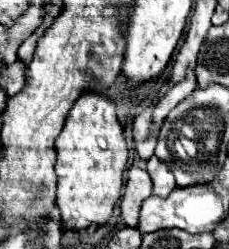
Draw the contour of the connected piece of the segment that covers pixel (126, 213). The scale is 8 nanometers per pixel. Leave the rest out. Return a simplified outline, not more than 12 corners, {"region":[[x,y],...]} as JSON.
{"region":[[129,167],[121,199],[125,225],[137,227],[139,207],[151,195],[151,177]]}

